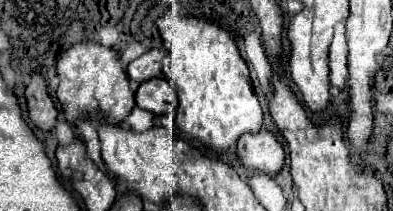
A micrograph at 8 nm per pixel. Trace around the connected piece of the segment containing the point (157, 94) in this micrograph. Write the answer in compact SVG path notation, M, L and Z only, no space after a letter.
M152 78L140 84L136 90L136 106L156 116L162 116L170 104L174 104L174 92L164 78Z

